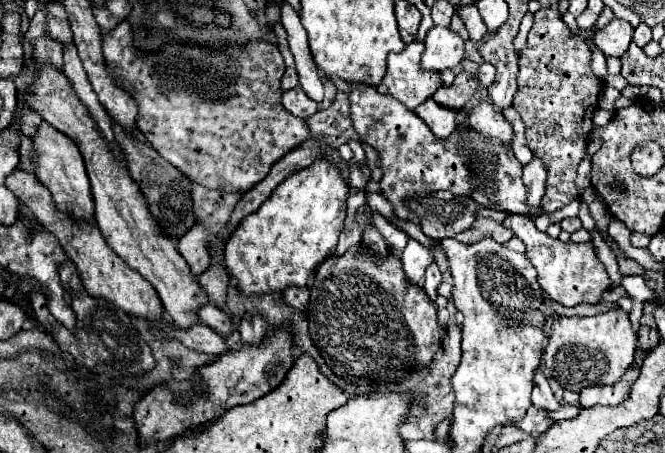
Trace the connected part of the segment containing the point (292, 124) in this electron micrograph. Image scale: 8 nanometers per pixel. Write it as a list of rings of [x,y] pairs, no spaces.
[[[120,22],[110,32],[104,32],[102,40],[110,78],[138,104],[136,128],[164,160],[174,164],[192,182],[198,182],[210,190],[246,192],[266,178],[272,164],[308,138],[306,122],[286,112],[280,104],[280,78],[284,74],[284,60],[280,50],[268,42],[216,48],[172,44],[160,54],[144,56],[134,48],[132,28],[128,22]]]

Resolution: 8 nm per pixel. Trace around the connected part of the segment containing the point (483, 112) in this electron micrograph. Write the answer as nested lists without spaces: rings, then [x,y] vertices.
[[[478,102],[468,112],[470,126],[482,134],[488,134],[492,138],[498,138],[504,142],[506,148],[510,148],[512,142],[512,126],[506,122],[502,112],[498,112],[490,102]]]

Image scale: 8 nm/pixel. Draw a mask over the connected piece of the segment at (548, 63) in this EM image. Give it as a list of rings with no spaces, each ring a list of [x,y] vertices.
[[[552,8],[534,14],[534,26],[528,32],[528,44],[518,52],[518,90],[514,108],[526,126],[528,148],[546,166],[546,194],[542,212],[554,212],[578,198],[574,178],[586,152],[588,136],[594,128],[592,114],[598,108],[604,82],[590,68],[590,48],[580,36],[572,36],[562,16]]]

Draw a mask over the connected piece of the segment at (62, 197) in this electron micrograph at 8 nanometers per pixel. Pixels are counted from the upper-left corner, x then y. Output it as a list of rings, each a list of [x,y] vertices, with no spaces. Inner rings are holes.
[[[42,122],[32,136],[32,158],[34,158],[34,176],[40,180],[42,186],[50,190],[56,200],[56,206],[76,218],[92,220],[94,218],[94,200],[88,184],[88,174],[84,168],[82,154],[72,138],[62,134],[60,130],[52,128],[48,122]]]

